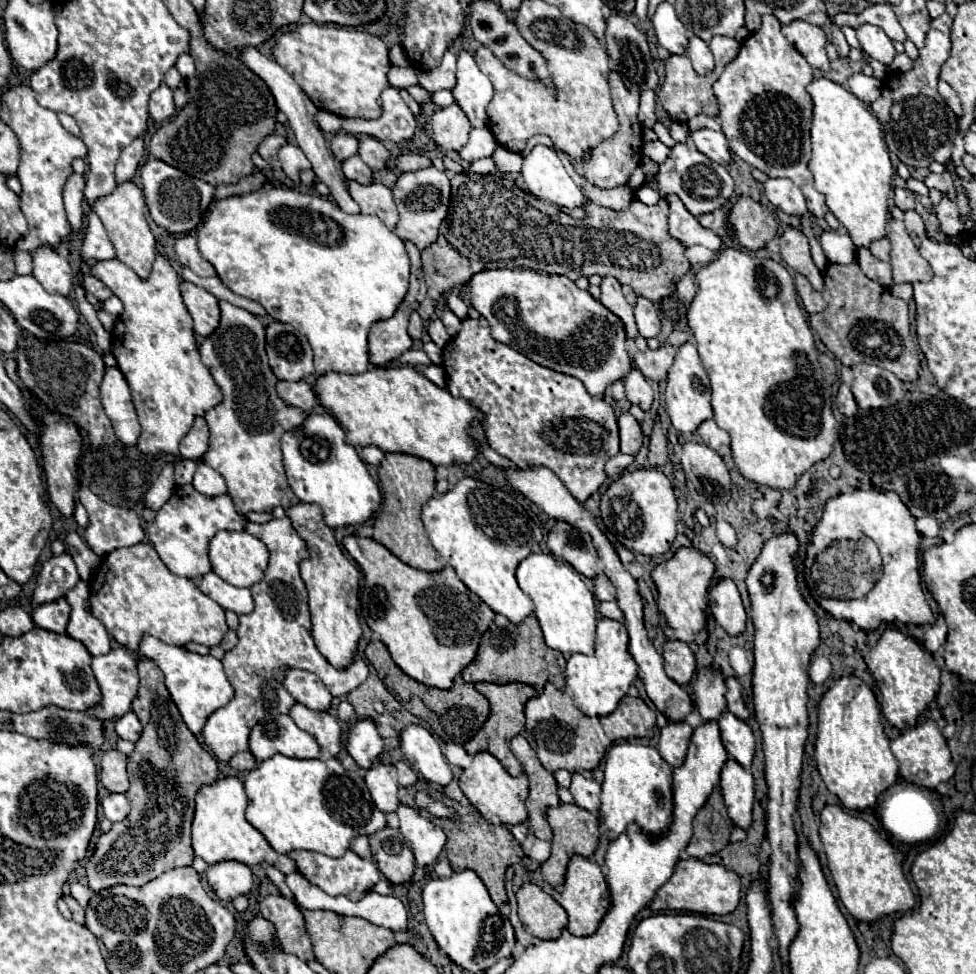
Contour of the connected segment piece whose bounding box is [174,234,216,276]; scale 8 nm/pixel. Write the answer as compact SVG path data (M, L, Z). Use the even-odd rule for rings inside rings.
M188 234L176 240L174 244L176 256L182 262L182 266L188 266L194 274L198 276L216 276L214 266L202 258L202 254L198 252L198 244L196 244L196 236Z

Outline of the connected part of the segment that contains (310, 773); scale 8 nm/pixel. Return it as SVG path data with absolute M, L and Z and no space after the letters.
M276 754L274 758L264 760L254 770L250 770L244 780L244 788L248 796L246 820L268 840L268 844L278 854L288 854L290 850L312 850L330 858L338 858L348 850L352 838L358 834L374 834L386 826L386 816L372 804L364 780L354 770L346 770L336 758L298 760Z

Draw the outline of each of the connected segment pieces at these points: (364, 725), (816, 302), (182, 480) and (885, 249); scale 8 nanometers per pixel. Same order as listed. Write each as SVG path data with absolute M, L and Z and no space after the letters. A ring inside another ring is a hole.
M372 720L356 722L348 736L348 754L364 770L372 768L376 758L382 754L382 738Z
M796 274L794 284L796 284L796 292L802 298L802 304L804 304L808 314L816 314L816 312L822 312L826 308L826 302L824 302L822 294L812 288L812 284L806 280L806 276Z
M178 462L178 464L174 466L176 486L190 484L190 482L192 482L192 476L194 476L194 470L196 470L196 462Z
M882 238L882 240L872 242L872 244L870 244L870 252L872 252L876 258L888 262L888 260L890 260L890 240L888 240L888 238Z

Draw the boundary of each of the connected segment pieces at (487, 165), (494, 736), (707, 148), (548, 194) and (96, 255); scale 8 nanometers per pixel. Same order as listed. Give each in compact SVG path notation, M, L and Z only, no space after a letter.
M482 158L482 160L476 160L472 164L466 166L466 172L478 172L478 174L490 174L490 172L498 172L496 170L496 164L492 158Z
M478 682L476 690L486 696L486 700L490 702L490 716L486 720L486 724L480 728L480 732L464 746L466 752L470 756L478 754L478 752L490 752L492 756L498 758L498 762L512 774L512 776L520 776L522 774L522 766L516 760L516 756L510 750L510 740L524 732L524 706L530 698L536 696L536 690L532 686L526 684L490 684L490 682Z
M698 130L698 132L690 132L690 140L710 160L714 160L718 164L730 164L732 162L728 140L726 140L726 136L722 132Z
M534 146L532 152L524 156L522 178L526 190L540 200L550 200L564 208L580 208L586 202L558 154L546 146Z
M90 212L88 216L88 224L86 224L86 234L84 234L84 242L82 242L82 260L86 258L94 258L94 260L112 260L116 258L114 246L100 222L100 218Z

